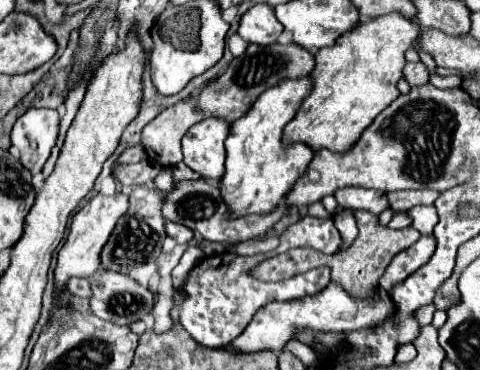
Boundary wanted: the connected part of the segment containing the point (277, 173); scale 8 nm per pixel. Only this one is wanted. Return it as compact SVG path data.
M286 78L276 86L264 90L250 110L232 122L226 138L226 174L220 180L220 190L234 216L240 214L266 214L282 204L282 198L292 184L304 174L314 150L302 142L284 144L282 130L296 116L302 100L312 90L312 78Z

